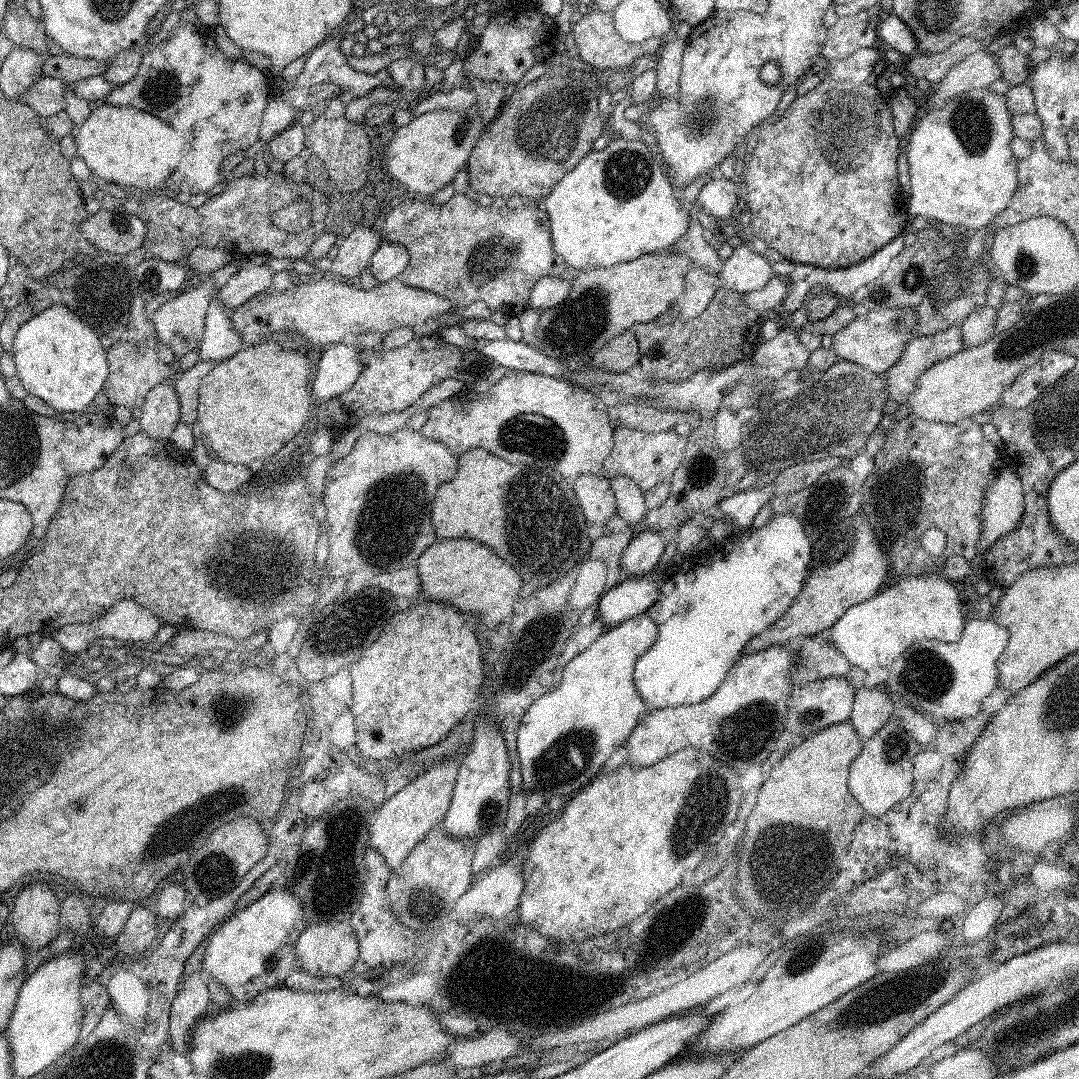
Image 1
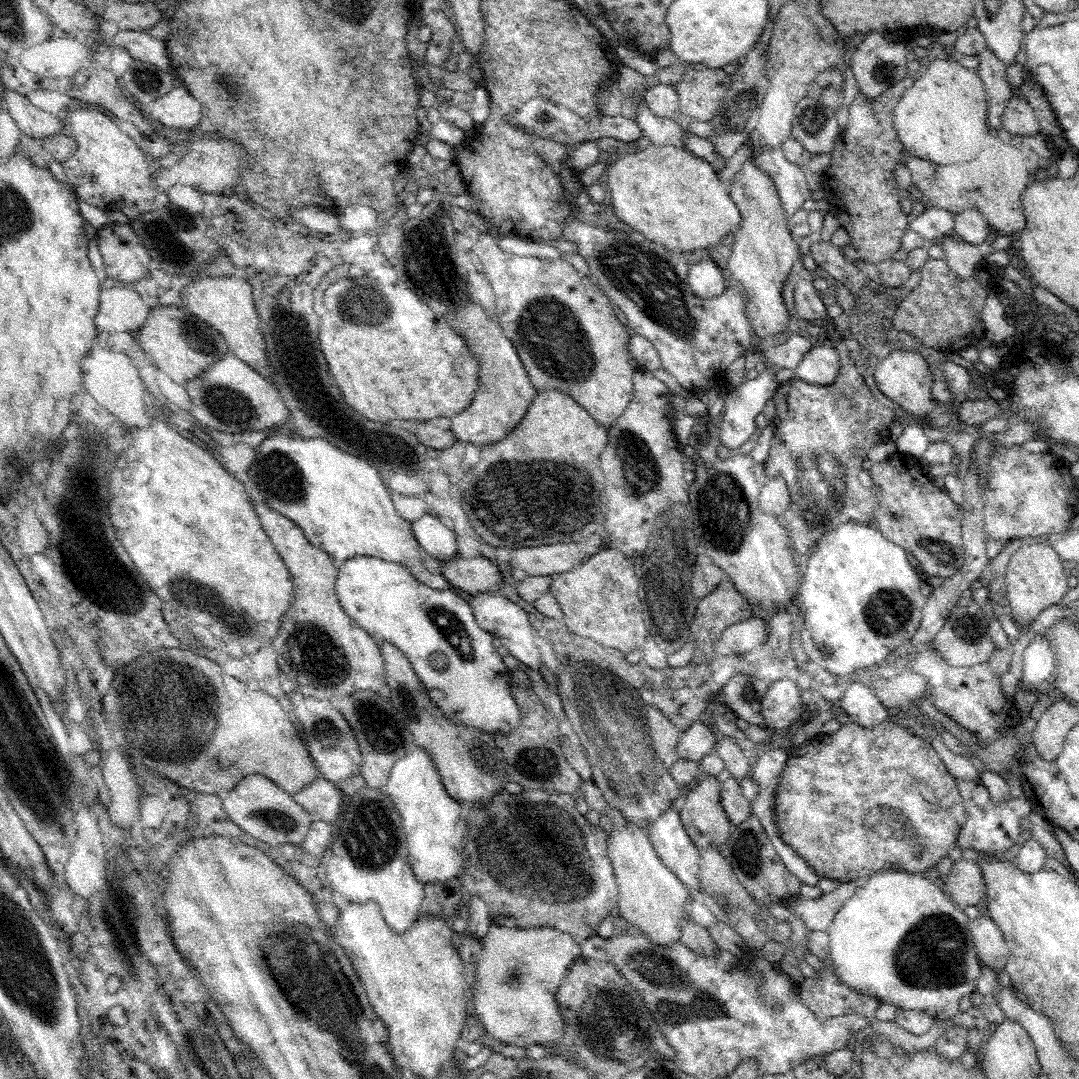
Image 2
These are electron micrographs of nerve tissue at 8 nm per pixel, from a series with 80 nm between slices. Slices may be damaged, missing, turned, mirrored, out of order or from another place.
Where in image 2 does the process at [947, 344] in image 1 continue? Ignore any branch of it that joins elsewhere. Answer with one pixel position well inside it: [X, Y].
[670, 844]

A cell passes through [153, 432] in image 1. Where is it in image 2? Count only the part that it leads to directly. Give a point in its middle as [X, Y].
[662, 101]

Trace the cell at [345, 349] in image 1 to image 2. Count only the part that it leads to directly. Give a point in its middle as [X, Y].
[706, 280]

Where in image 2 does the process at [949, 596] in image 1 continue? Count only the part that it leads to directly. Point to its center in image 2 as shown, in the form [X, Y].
[436, 852]

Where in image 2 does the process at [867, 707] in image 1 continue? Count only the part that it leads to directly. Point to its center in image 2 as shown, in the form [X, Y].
[322, 801]

